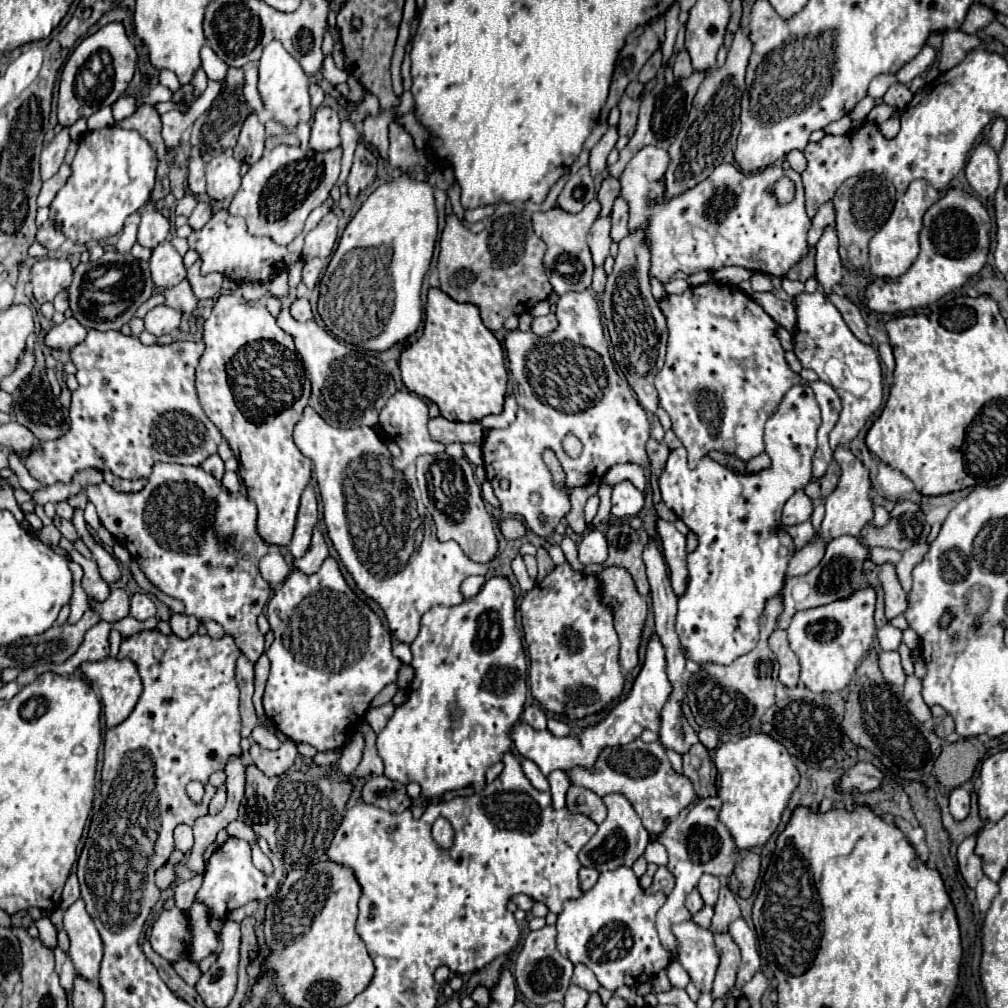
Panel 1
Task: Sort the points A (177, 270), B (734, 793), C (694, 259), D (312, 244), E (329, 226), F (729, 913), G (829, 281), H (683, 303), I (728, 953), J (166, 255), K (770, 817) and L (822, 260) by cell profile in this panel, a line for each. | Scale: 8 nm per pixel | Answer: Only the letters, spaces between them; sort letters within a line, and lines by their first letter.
A J
B K
C
D E
F
G L
H
I

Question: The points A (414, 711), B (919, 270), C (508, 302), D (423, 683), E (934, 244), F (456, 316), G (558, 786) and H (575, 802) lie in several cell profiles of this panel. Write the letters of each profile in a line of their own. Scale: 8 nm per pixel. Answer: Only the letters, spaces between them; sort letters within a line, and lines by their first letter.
A D
B E
C
F
G
H

